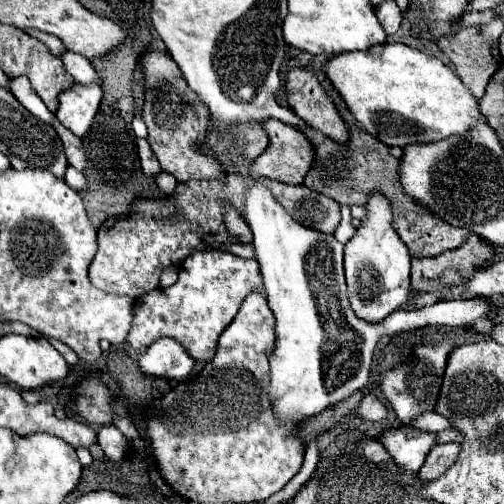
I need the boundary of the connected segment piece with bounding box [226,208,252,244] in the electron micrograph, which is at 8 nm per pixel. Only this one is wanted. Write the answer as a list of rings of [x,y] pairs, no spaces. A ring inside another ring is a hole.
[[[228,208],[228,212],[226,212],[226,228],[232,230],[232,236],[238,236],[244,244],[246,244],[246,242],[252,242],[252,232],[250,232],[250,228],[248,228],[246,222],[242,220],[242,216],[236,216],[234,208]]]

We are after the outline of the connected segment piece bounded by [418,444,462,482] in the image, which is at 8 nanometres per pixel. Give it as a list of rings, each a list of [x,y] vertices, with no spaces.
[[[436,444],[430,450],[430,454],[426,456],[426,462],[418,472],[420,480],[430,482],[430,480],[436,480],[438,476],[442,476],[456,462],[460,450],[462,450],[460,444]]]

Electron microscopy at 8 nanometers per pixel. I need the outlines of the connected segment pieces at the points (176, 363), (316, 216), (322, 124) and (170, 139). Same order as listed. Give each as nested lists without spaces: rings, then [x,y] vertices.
[[[174,338],[156,340],[144,354],[138,358],[140,370],[144,374],[162,376],[162,378],[184,378],[192,370],[192,358],[186,348]]]
[[[262,178],[260,182],[272,192],[272,196],[298,224],[324,234],[334,234],[334,230],[338,228],[340,204],[336,200],[314,192],[304,184],[292,186],[272,178]]]
[[[292,68],[286,86],[288,104],[300,118],[334,142],[348,142],[350,134],[344,120],[310,68]]]
[[[144,50],[138,68],[144,74],[144,108],[142,120],[148,126],[148,142],[164,172],[170,172],[178,182],[186,180],[214,180],[220,178],[222,168],[210,156],[200,154],[208,130],[208,110],[190,90],[182,70],[170,54],[160,50]]]

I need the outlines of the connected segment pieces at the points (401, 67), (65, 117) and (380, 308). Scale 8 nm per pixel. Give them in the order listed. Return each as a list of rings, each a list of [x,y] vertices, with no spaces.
[[[400,42],[376,44],[364,52],[342,52],[322,70],[356,122],[388,146],[404,148],[410,142],[442,140],[482,120],[478,100],[444,62]]]
[[[94,80],[88,86],[74,82],[68,90],[60,92],[58,96],[60,106],[56,110],[56,118],[78,138],[82,138],[88,132],[90,124],[94,122],[100,100],[102,100],[102,88],[98,80]]]
[[[380,192],[368,194],[366,216],[354,236],[344,244],[344,270],[348,282],[348,298],[358,318],[366,322],[382,322],[390,312],[408,302],[410,296],[410,254],[406,244],[392,228],[390,202]]]

